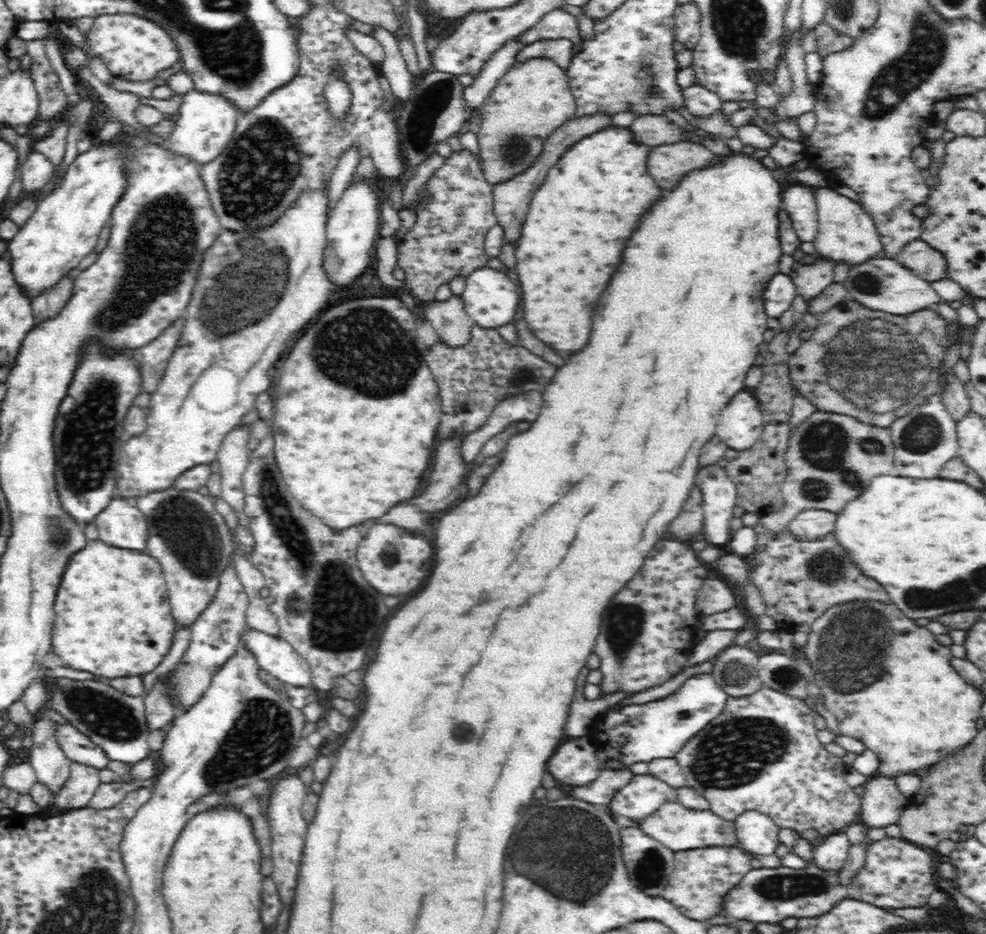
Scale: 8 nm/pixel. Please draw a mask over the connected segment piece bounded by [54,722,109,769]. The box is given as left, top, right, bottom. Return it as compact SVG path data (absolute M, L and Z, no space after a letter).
M55 722L54 737L64 754L74 762L102 769L108 766L106 752L70 724Z

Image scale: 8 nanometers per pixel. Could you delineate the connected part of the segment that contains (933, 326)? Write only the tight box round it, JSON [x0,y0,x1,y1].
[787,299,952,428]

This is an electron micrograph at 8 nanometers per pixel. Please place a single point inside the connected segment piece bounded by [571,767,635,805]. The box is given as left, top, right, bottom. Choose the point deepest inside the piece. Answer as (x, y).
(600, 791)

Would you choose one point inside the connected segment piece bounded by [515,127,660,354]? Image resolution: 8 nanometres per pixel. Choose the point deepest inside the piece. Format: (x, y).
(579, 221)

